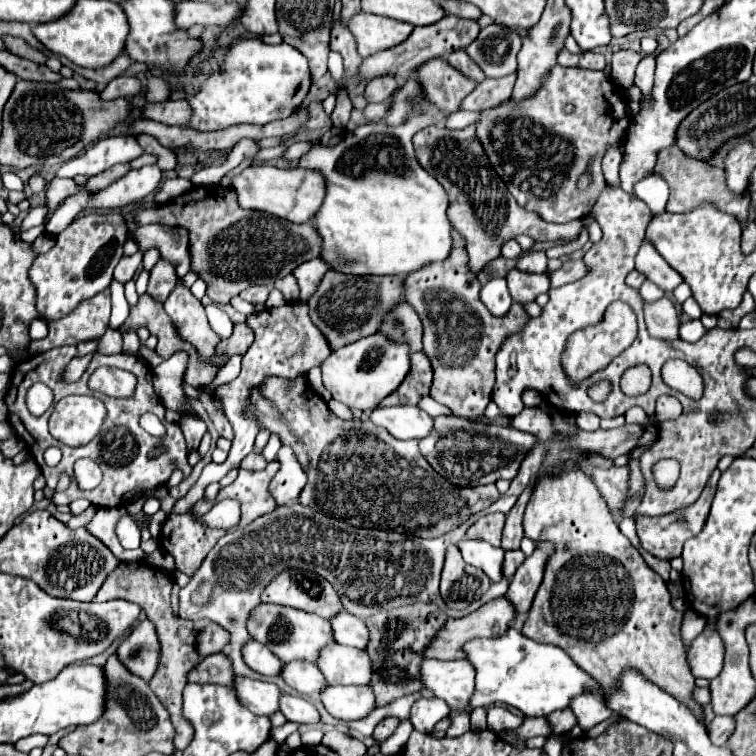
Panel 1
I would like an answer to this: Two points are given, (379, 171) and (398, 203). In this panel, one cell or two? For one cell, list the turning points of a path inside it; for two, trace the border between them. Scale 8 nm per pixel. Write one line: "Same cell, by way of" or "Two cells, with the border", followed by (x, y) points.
Same cell, by way of (396, 184)

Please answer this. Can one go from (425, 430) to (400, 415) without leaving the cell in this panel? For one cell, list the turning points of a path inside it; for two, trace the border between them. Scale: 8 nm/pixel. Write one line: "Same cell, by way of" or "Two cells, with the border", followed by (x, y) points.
Same cell, by way of (413, 421)

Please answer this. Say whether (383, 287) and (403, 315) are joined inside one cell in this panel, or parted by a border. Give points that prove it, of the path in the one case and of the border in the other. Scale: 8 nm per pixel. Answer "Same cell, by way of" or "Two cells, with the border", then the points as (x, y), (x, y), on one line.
Two cells, with the border (378, 331), (378, 329), (381, 327), (382, 321), (387, 317), (387, 314), (390, 314), (390, 311), (394, 309), (394, 307), (400, 305), (403, 300)

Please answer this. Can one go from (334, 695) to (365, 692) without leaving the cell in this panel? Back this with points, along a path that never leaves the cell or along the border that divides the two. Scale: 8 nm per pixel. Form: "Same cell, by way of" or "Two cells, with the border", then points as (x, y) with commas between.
Same cell, by way of (352, 705)

